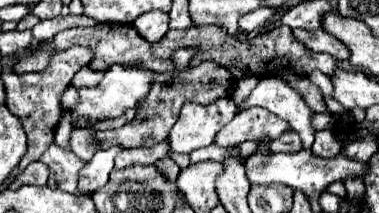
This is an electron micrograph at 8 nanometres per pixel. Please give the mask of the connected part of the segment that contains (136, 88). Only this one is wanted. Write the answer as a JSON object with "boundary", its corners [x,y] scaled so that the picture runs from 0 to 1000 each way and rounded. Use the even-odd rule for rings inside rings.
{"boundary":[[[290,310],[264,394],[253,413],[211,413],[211,488],[190,516],[190,582],[195,592],[227,592],[222,573],[201,573],[206,545],[237,545],[237,554],[311,554],[332,535],[343,507],[364,507],[369,479],[396,441],[401,376],[396,357],[375,357],[375,329],[359,319],[322,319],[322,310]]]}

